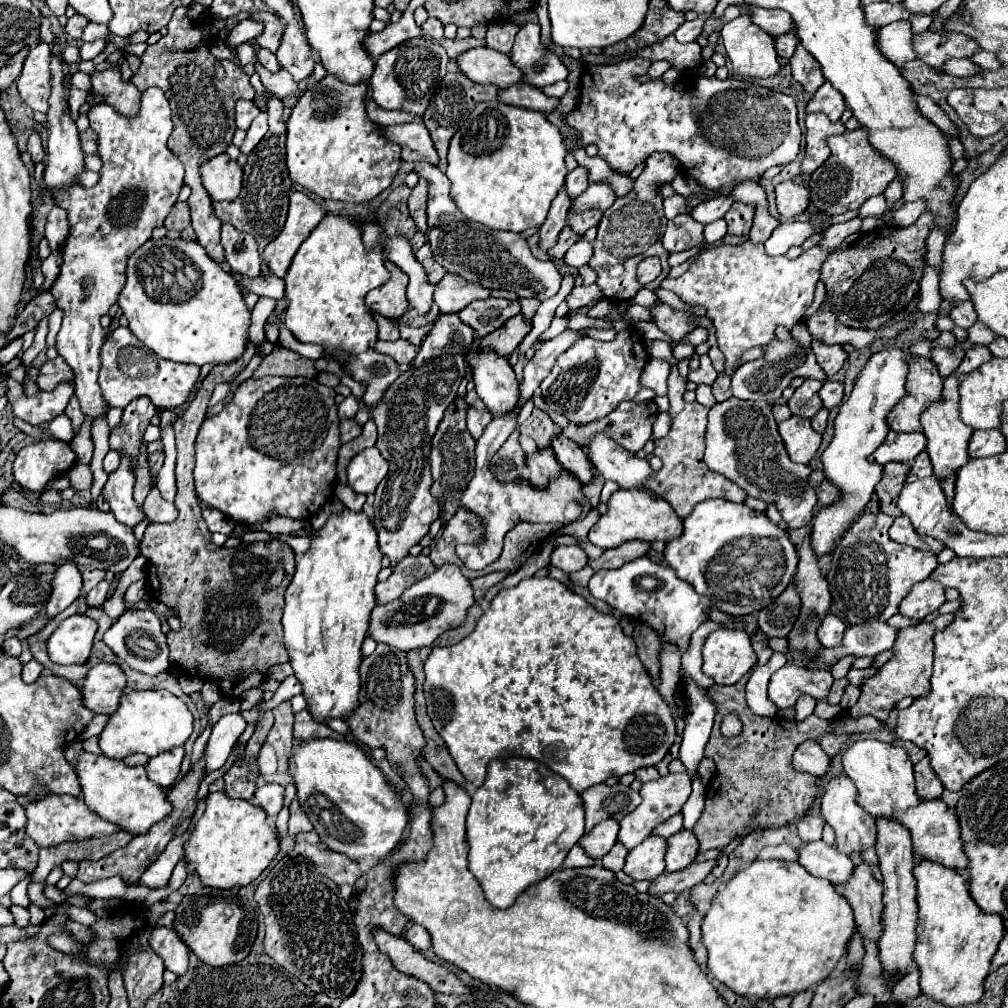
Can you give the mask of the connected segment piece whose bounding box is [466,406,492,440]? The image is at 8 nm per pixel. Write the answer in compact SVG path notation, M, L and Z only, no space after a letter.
M468 408L468 416L466 416L466 420L468 420L468 430L472 432L472 436L474 436L474 440L478 440L480 438L480 434L484 432L484 428L490 424L490 420L492 420L492 414L490 412L482 412L482 410L476 410L476 408Z

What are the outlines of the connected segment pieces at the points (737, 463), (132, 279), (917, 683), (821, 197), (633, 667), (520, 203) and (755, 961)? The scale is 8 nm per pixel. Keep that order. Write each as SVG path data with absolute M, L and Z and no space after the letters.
M728 398L710 408L704 462L712 472L732 478L748 496L774 504L788 528L804 528L812 522L818 504L816 490L808 484L812 468L794 464L786 454L768 402Z
M182 238L148 240L128 258L126 286L118 296L118 306L130 322L132 334L154 350L160 358L184 364L204 366L206 362L230 364L240 358L248 340L250 312L244 304L244 296L234 278L224 272L198 242L186 242Z
M944 614L934 618L932 622L920 622L918 626L910 626L910 628L902 628L898 634L898 640L894 644L894 656L890 662L886 662L876 676L868 678L862 684L862 694L858 698L858 702L852 706L852 710L848 712L850 716L874 716L878 720L886 720L890 710L906 696L912 698L922 698L928 694L928 686L930 686L930 674L932 674L932 660L934 660L934 642L932 636L940 630L944 630L944 626L948 622L952 622L954 614Z
M858 128L854 132L844 132L840 136L828 138L832 150L830 158L810 174L808 188L812 192L810 202L824 214L842 214L846 210L858 210L870 196L882 194L886 186L896 178L896 168L892 162L876 154L868 142L868 132Z
M528 578L528 580L522 580L518 586L502 588L490 602L490 608L478 618L472 634L468 634L464 640L460 640L454 646L446 646L446 648L436 646L432 650L432 654L428 656L428 660L424 664L424 674L426 674L424 696L426 696L426 706L428 706L426 712L428 712L436 732L444 738L452 758L458 764L458 770L464 774L466 782L472 784L472 788L478 788L484 782L486 766L490 760L522 756L522 758L532 758L532 760L548 766L552 772L566 778L576 792L584 792L590 786L602 784L610 776L620 778L628 772L636 772L638 768L658 764L676 740L676 726L672 720L672 710L662 700L662 696L658 694L658 690L652 684L652 678L648 676L642 662L638 660L634 640L624 636L618 620L612 614L598 612L582 596L574 594L562 582L552 580L552 578Z
M498 100L480 102L474 112L468 114L464 126L460 126L460 130L456 130L450 140L446 176L450 180L452 200L462 210L462 214L488 228L524 232L526 228L540 226L546 220L552 200L564 186L564 178L568 174L564 156L566 148L562 142L562 134L544 118L542 112L508 106Z
M816 840L798 848L798 862L754 860L716 894L716 900L712 900L712 906L702 920L702 942L708 950L708 970L740 996L750 994L774 1000L776 996L794 996L804 992L828 978L846 952L856 924L850 904L832 884L842 884L850 878L854 868L850 856L838 852L836 846Z

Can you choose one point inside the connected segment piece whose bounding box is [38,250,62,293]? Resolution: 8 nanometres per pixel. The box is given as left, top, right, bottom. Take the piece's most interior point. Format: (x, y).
(50, 266)

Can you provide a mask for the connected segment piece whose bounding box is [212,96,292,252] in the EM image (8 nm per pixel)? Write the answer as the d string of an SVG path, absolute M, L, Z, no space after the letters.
M278 96L268 98L268 124L270 130L262 138L262 142L248 154L248 162L244 166L242 190L232 202L212 202L214 214L232 224L240 232L248 232L256 238L260 252L282 232L288 212L288 196L292 190L292 182L286 170L286 124L282 122L282 100Z

